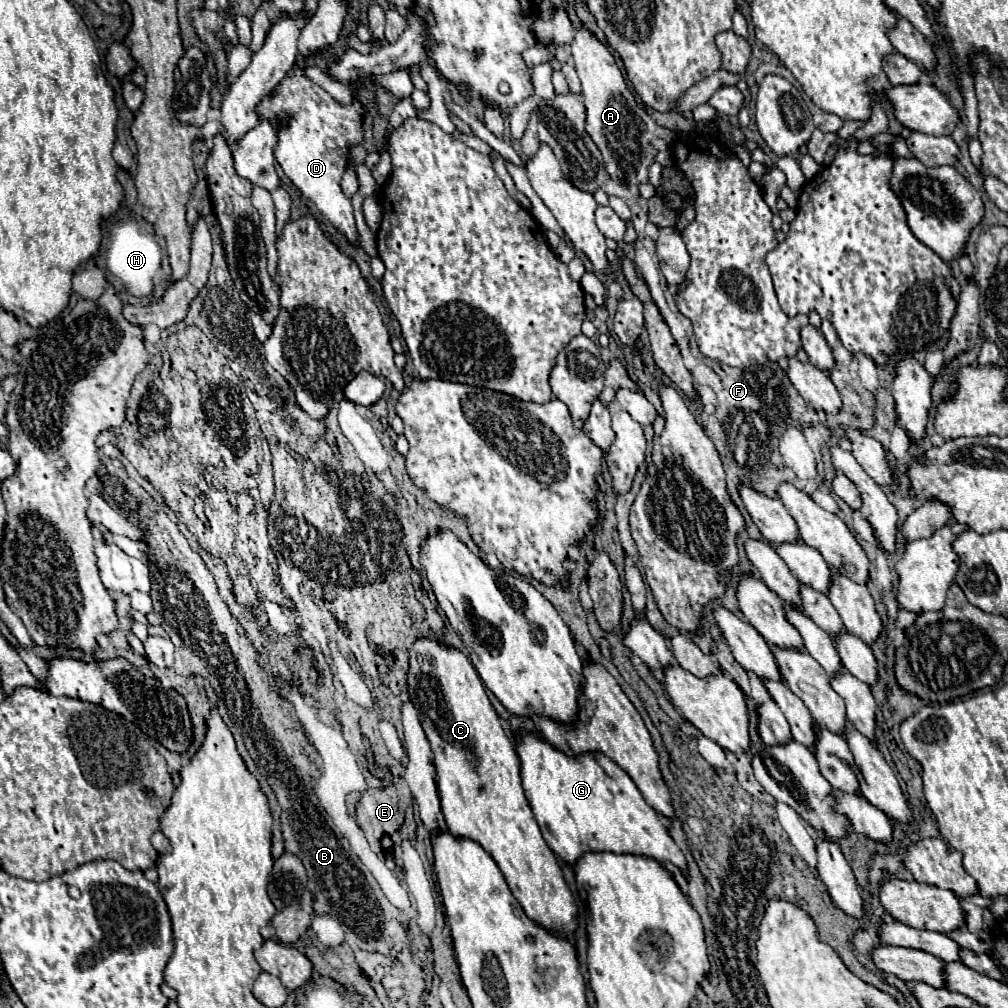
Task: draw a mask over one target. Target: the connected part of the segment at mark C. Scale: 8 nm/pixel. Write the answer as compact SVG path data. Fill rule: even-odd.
M434 638L416 640L410 652L408 692L436 756L436 782L448 832L454 838L478 842L494 858L510 892L532 922L564 938L574 934L576 902L524 796L520 758L470 660Z

